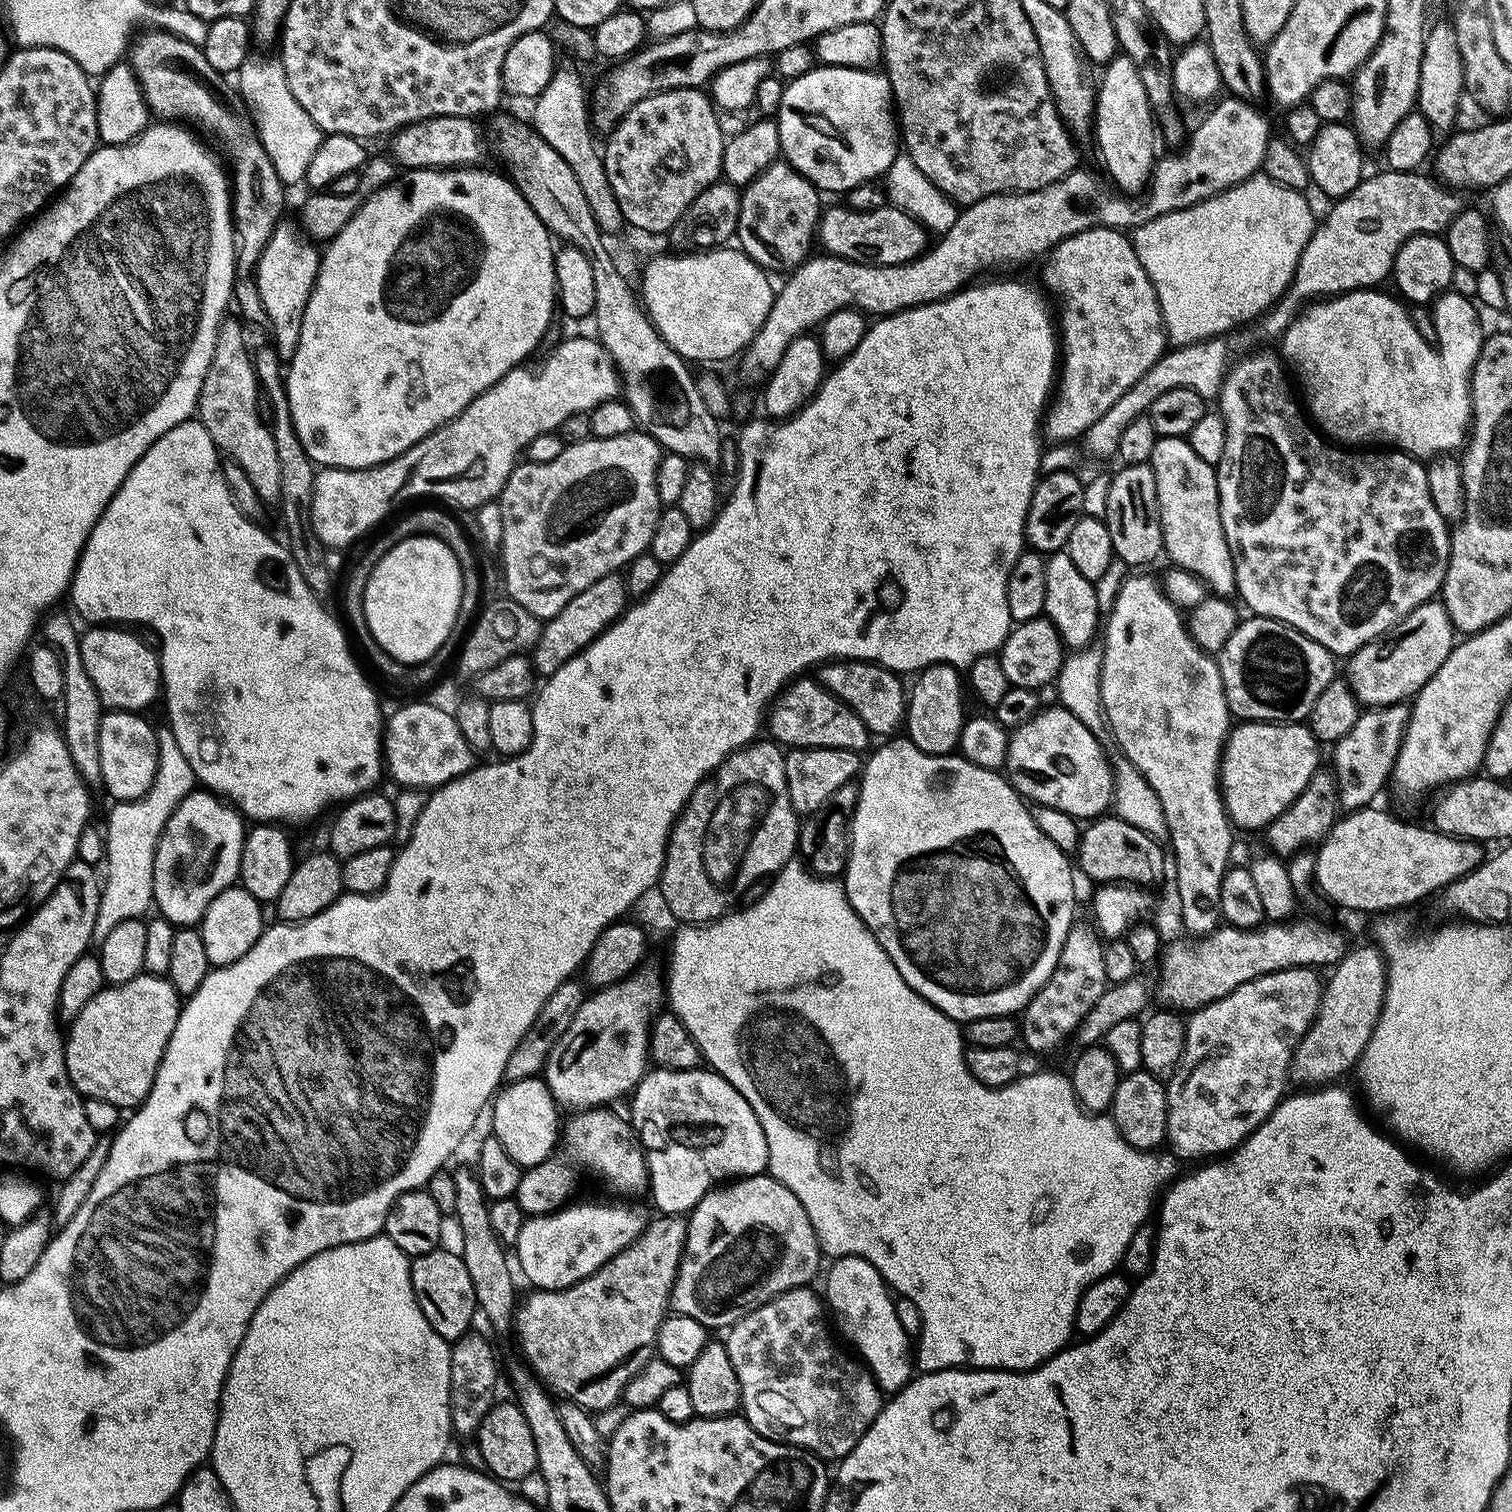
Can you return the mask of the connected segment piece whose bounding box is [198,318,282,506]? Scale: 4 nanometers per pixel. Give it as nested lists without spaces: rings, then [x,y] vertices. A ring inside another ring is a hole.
[[[225,319],[220,328],[214,362],[210,362],[210,370],[202,386],[198,420],[221,453],[246,472],[265,505],[272,506],[282,494],[281,463],[271,427],[266,420],[264,425],[264,420],[260,417],[262,389],[259,378],[256,377],[251,350],[244,337],[243,323],[239,319],[232,319]]]

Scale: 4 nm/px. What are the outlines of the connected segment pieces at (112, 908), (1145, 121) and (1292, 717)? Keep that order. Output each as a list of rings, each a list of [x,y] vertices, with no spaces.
[[[161,727],[158,735],[160,761],[154,786],[141,800],[117,803],[108,816],[108,876],[106,872],[96,923],[96,940],[100,942],[114,934],[122,922],[148,916],[148,907],[151,909],[154,904],[154,858],[160,839],[180,803],[198,788],[194,769],[186,762],[186,754],[182,754],[182,746],[178,746],[171,727]]]
[[[1117,55],[1103,72],[1104,81],[1101,84],[1099,82],[1096,97],[1094,139],[1100,143],[1100,156],[1112,175],[1111,183],[1121,193],[1140,194],[1151,185],[1152,174],[1156,171],[1158,163],[1156,116],[1152,112],[1150,98],[1147,97],[1138,67],[1128,56]]]
[[[1261,616],[1245,619],[1218,653],[1228,708],[1240,722],[1304,724],[1318,698],[1338,678],[1337,657],[1289,624]]]

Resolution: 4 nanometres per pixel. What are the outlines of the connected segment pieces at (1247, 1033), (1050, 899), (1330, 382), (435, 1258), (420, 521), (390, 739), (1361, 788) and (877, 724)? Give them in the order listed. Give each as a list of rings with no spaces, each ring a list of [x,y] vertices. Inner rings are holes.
[[[1290,968],[1284,972],[1270,973],[1242,985],[1221,1001],[1191,1013],[1192,1021],[1189,1019],[1186,1024],[1184,1055],[1176,1066],[1175,1076],[1166,1084],[1167,1143],[1170,1148],[1172,1144],[1171,1151],[1177,1157],[1185,1161],[1227,1157],[1237,1151],[1236,1147],[1247,1136],[1254,1135],[1260,1127],[1263,1129],[1267,1125],[1289,1091],[1294,1054],[1320,1012],[1325,985],[1319,975],[1319,971],[1310,968]]]
[[[892,738],[881,744],[884,745],[876,753],[871,753],[872,761],[869,764],[867,761],[859,781],[860,801],[850,829],[852,850],[846,873],[848,901],[854,906],[858,918],[866,922],[874,938],[878,938],[882,950],[890,954],[905,982],[951,1020],[971,1022],[1015,1017],[1023,1013],[1028,1003],[1044,989],[1046,982],[1050,982],[1058,966],[1058,958],[1062,958],[1066,938],[1078,920],[1075,908],[1077,873],[1074,871],[1073,861],[1042,832],[1036,824],[1033,809],[1000,772],[982,770],[963,758],[927,756],[907,738]]]
[[[1361,290],[1349,292],[1339,299],[1313,303],[1301,311],[1284,333],[1282,356],[1300,375],[1300,384],[1308,399],[1307,411],[1325,437],[1333,436],[1336,439],[1333,441],[1344,446],[1387,446],[1415,456],[1421,462],[1459,453],[1467,445],[1472,431],[1472,371],[1482,347],[1477,305],[1457,292],[1445,294],[1435,301],[1436,336],[1440,339],[1440,349],[1436,349],[1431,348],[1427,338],[1416,329],[1407,312],[1409,309],[1399,299],[1387,304],[1382,293]],[[1339,348],[1341,360],[1332,356]]]
[[[443,1250],[415,1257],[412,1260],[412,1281],[416,1301],[418,1306],[422,1306],[422,1314],[426,1314],[426,1322],[430,1322],[444,1340],[463,1340],[473,1331],[472,1323],[478,1319],[478,1307],[474,1281],[470,1278],[464,1257],[455,1257]]]
[[[416,512],[413,516],[405,518],[401,524],[396,524],[389,530],[388,536],[384,536],[356,565],[352,568],[352,577],[348,580],[348,589],[344,592],[344,608],[358,622],[364,620],[364,595],[368,589],[370,578],[374,574],[374,570],[382,562],[382,558],[386,558],[386,554],[391,548],[396,547],[401,540],[407,540],[417,534],[435,534],[439,540],[446,546],[450,546],[450,550],[458,558],[460,569],[462,570],[462,578],[464,579],[464,609],[462,612],[463,619],[469,622],[475,621],[478,616],[477,609],[472,609],[476,604],[476,599],[480,596],[480,560],[476,557],[476,548],[472,545],[470,537],[464,533],[464,528],[452,516],[440,512]]]
[[[422,700],[400,709],[387,719],[382,751],[389,777],[406,788],[442,788],[478,766],[478,754],[466,742],[455,716]]]
[[[1404,704],[1365,711],[1354,730],[1350,730],[1350,734],[1346,734],[1346,738],[1342,738],[1339,744],[1335,745],[1334,773],[1336,784],[1340,788],[1340,803],[1345,809],[1365,809],[1375,805],[1380,791],[1386,786],[1389,787],[1404,741],[1404,731],[1408,728],[1409,715],[1409,709]]]
[[[860,660],[825,664],[818,672],[818,683],[827,692],[846,702],[846,706],[850,706],[850,710],[854,710],[854,714],[862,718],[873,737],[884,736],[880,738],[895,737],[899,733],[896,731],[905,727],[909,693],[906,691],[906,684],[904,688],[900,680],[903,679],[897,673],[877,664],[863,664]]]

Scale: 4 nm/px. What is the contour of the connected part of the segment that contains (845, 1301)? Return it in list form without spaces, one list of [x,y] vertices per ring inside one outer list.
[[[844,1256],[831,1266],[826,1304],[838,1332],[840,1327],[839,1335],[844,1335],[856,1347],[855,1355],[876,1379],[881,1392],[900,1392],[914,1379],[914,1340],[902,1330],[902,1322],[898,1322],[896,1300],[887,1282],[873,1264],[857,1256]]]

